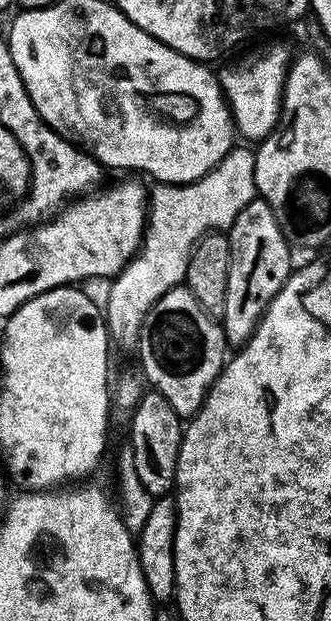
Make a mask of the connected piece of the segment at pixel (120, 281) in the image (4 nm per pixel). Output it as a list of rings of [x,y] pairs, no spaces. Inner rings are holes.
[[[239,146],[232,147],[232,150],[226,154],[222,160],[213,167],[206,174],[205,177],[199,178],[195,182],[187,182],[187,183],[156,183],[149,192],[148,195],[148,219],[147,219],[147,227],[144,230],[143,242],[140,246],[140,250],[135,255],[134,258],[128,262],[125,269],[119,271],[116,274],[115,278],[110,281],[110,286],[107,292],[107,300],[103,302],[103,314],[104,314],[104,323],[107,326],[108,337],[112,340],[112,343],[115,343],[121,348],[127,348],[129,346],[134,347],[138,343],[139,330],[140,326],[143,323],[143,318],[147,314],[148,309],[153,306],[154,303],[159,302],[161,296],[165,294],[167,291],[171,291],[173,287],[182,285],[186,281],[187,270],[188,270],[188,260],[191,255],[192,248],[199,242],[203,235],[210,233],[211,231],[215,232],[223,232],[227,229],[230,229],[232,221],[236,219],[236,216],[240,214],[241,208],[245,208],[246,204],[249,204],[252,199],[257,196],[258,190],[256,188],[256,180],[255,180],[255,153],[249,148],[239,148]]]

